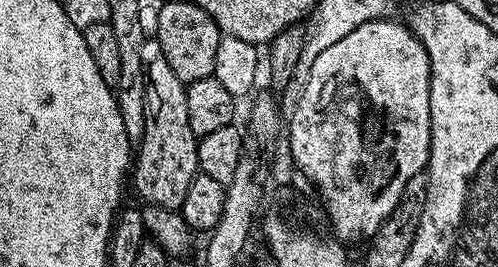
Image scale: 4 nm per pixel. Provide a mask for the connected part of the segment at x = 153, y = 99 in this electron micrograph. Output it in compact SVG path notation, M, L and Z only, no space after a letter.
M144 41L139 49L139 55L145 63L145 89L143 92L143 137L138 139L137 153L133 158L133 182L139 189L139 194L144 203L160 206L163 209L178 211L185 200L185 192L189 192L189 184L200 173L198 162L199 143L193 131L189 128L189 108L187 107L187 86L169 68L163 59L163 50L158 41Z

